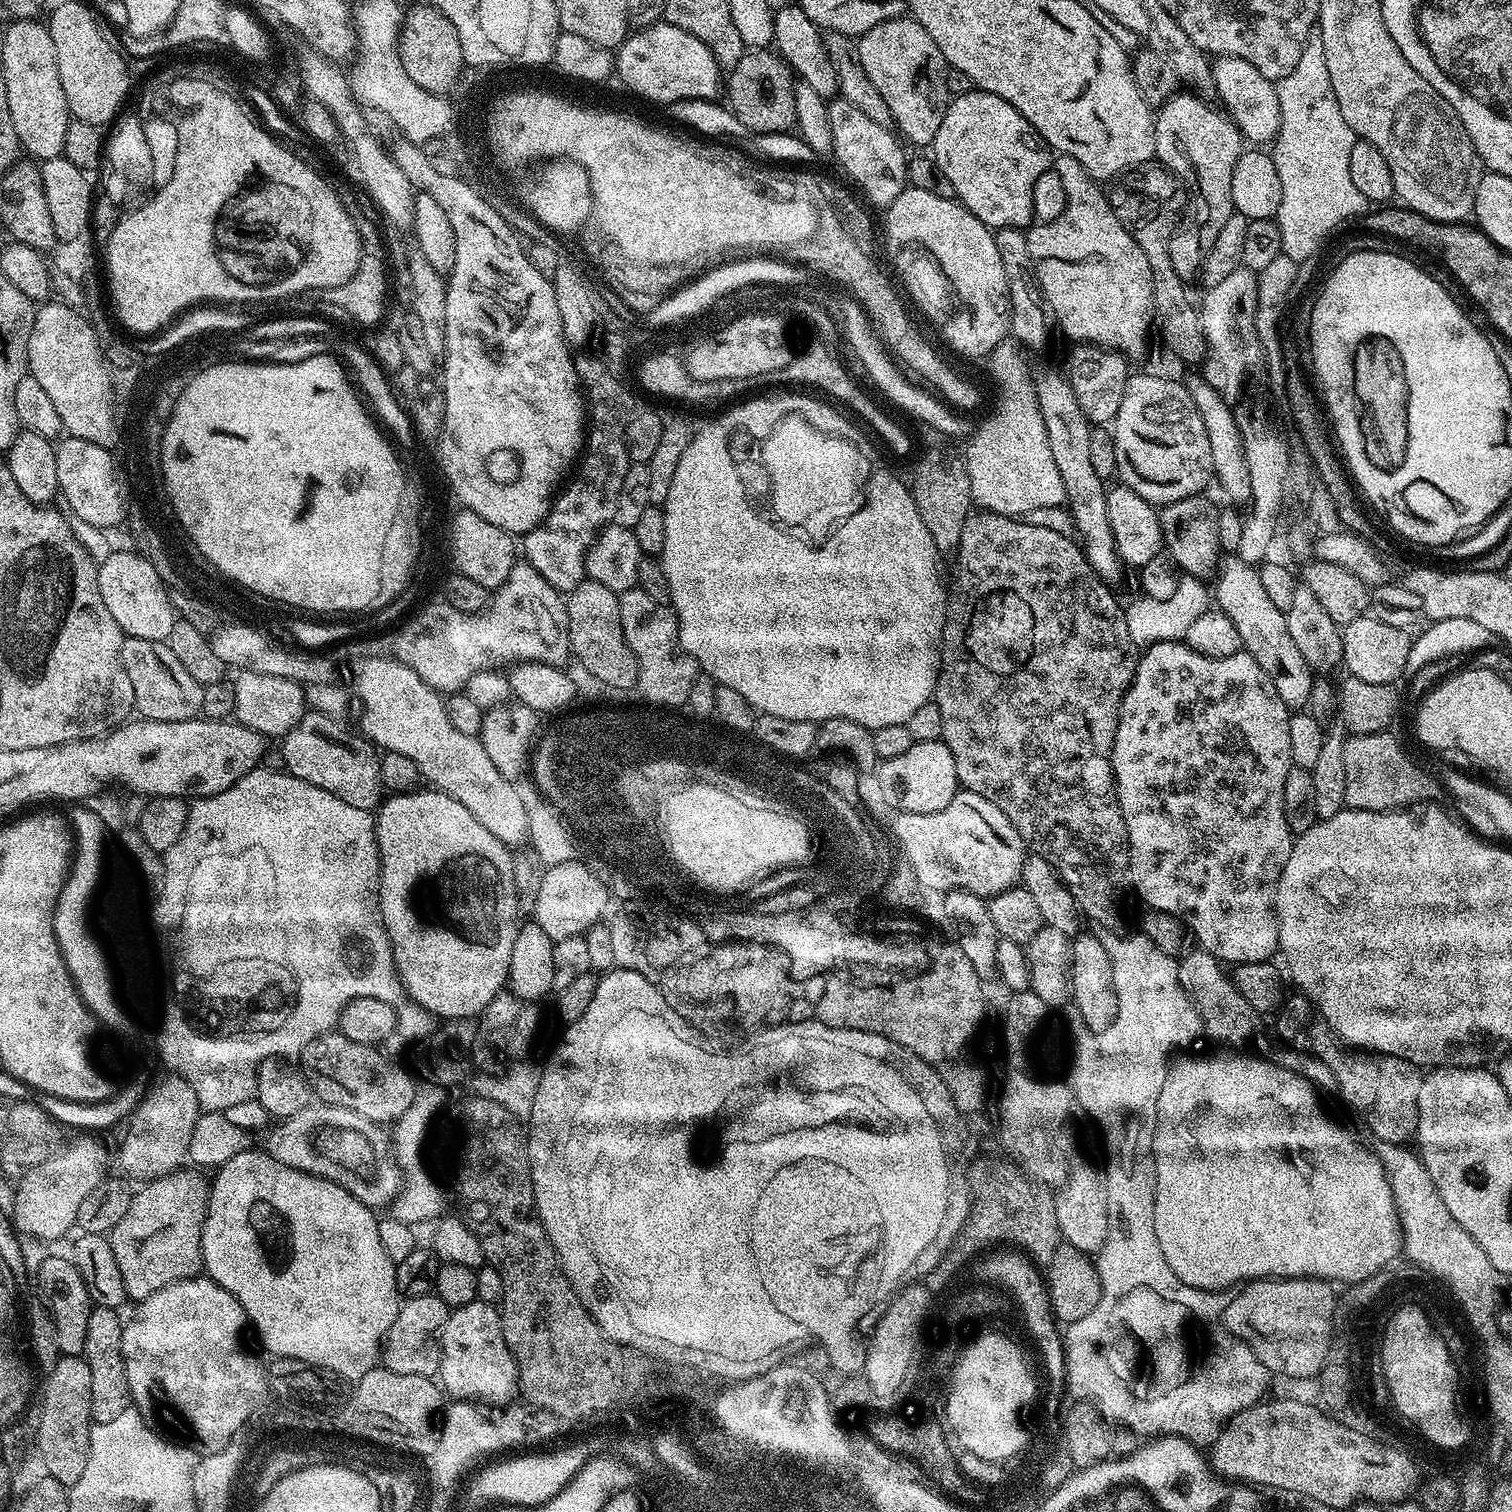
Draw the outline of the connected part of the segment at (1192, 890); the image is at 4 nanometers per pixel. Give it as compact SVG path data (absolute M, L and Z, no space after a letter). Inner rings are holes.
M1175 640L1149 644L1139 653L1132 685L1128 687L1124 695L1124 700L1120 703L1118 726L1116 727L1116 737L1114 738L1114 746L1112 747L1112 773L1116 779L1118 806L1122 810L1122 818L1126 822L1126 834L1128 835L1128 874L1130 877L1131 891L1133 888L1133 890L1148 903L1147 907L1151 909L1151 911L1165 912L1176 920L1179 920L1191 935L1192 932L1196 935L1197 941L1195 940L1195 943L1199 945L1199 947L1208 951L1216 960L1228 966L1249 964L1250 962L1262 964L1271 961L1273 959L1272 955L1277 955L1280 947L1278 922L1276 921L1276 887L1278 886L1278 878L1282 878L1282 870L1286 870L1286 861L1290 858L1290 850L1292 849L1292 841L1294 839L1294 833L1290 830L1290 826L1286 822L1286 810L1282 806L1282 793L1285 792L1282 785L1286 782L1286 774L1290 774L1290 770L1294 766L1292 755L1290 754L1289 715L1289 708L1284 705L1282 698L1278 698L1278 690L1274 686L1274 682L1268 677L1266 670L1262 670L1262 666L1258 666L1258 662L1254 662L1254 658L1250 658L1248 652L1241 650L1238 654L1230 654L1230 658L1206 658L1188 647L1187 643L1177 642Z

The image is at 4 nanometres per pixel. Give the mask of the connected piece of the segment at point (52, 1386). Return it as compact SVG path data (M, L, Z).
M83 1355L76 1356L72 1360L62 1358L53 1368L47 1369L45 1376L48 1377L44 1380L44 1397L38 1405L40 1421L34 1448L37 1453L40 1451L40 1460L44 1463L43 1471L58 1482L71 1486L74 1482L78 1482L78 1478L82 1478L86 1470L86 1461L90 1459L90 1430L94 1423L90 1394L90 1366L86 1366Z

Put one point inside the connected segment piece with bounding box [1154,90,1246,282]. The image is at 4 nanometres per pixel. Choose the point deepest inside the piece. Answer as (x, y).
(1201, 144)

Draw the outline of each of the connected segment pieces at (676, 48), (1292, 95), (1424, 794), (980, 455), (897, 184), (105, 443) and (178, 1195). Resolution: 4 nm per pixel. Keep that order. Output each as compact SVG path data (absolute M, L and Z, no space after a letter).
M657 22L649 28L633 31L615 53L614 69L621 74L624 88L628 87L644 100L653 100L656 106L669 106L680 100L712 100L715 92L722 88L722 70L714 54L710 54L694 34L686 34L686 30L678 30L678 26L667 22Z
M1319 27L1310 30L1306 46L1302 46L1302 55L1298 66L1290 70L1281 80L1275 81L1280 107L1280 134L1270 148L1274 170L1282 182L1282 202L1275 214L1275 222L1282 234L1281 253L1297 262L1308 260L1324 244L1324 239L1339 224L1347 220L1363 217L1369 211L1370 201L1362 198L1362 193L1350 179L1350 150L1357 142L1355 130L1342 118L1338 110L1338 98L1334 98L1334 86L1330 86L1330 70L1326 70L1326 50L1322 47L1322 34Z
M1391 731L1378 734L1349 735L1344 741L1346 750L1346 798L1345 805L1358 810L1371 812L1390 812L1404 810L1409 806L1420 806L1438 791L1438 784L1432 776L1428 777L1410 757L1404 753L1404 748L1392 737Z
M1006 338L987 357L988 372L1000 397L996 409L975 425L975 432L966 440L968 449L962 452L973 501L983 511L1017 518L1030 510L1042 510L1042 506L1059 508L1068 498L1054 454L1050 454L1050 438L1046 438L1046 422L1042 422L1042 410L1038 410L1034 376L1028 373L1023 351L1019 343Z
M843 98L828 100L828 114L832 131L831 155L844 160L849 171L852 171L852 184L864 191L870 203L881 206L892 204L908 184L909 157L904 156L905 145L898 139L897 133L887 124L874 122L874 118Z
M44 302L36 309L36 317L34 318L34 330L30 330L30 346L28 347L28 371L34 378L38 378L38 382L46 389L46 395L52 399L54 406L58 410L58 414L62 417L64 423L64 432L68 436L77 436L86 442L94 442L94 446L102 446L109 450L115 449L115 444L119 445L122 440L122 428L118 423L118 412L113 407L113 396L111 388L111 374L109 365L104 365L104 356L100 353L100 340L96 337L96 332L92 329L92 320L89 317L82 317L81 314L70 310L70 307L61 302Z
M177 1170L147 1181L141 1187L144 1189L133 1195L122 1222L108 1236L129 1301L145 1300L166 1286L201 1275L200 1239L210 1184L199 1171L186 1171Z

